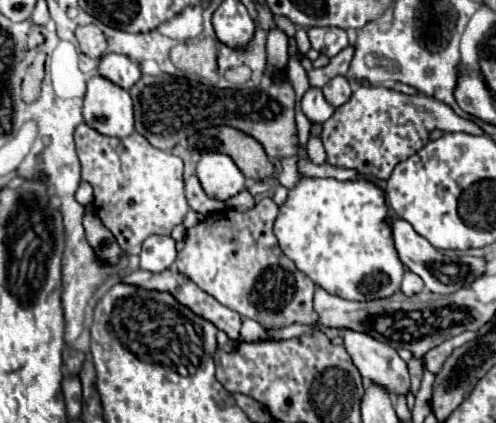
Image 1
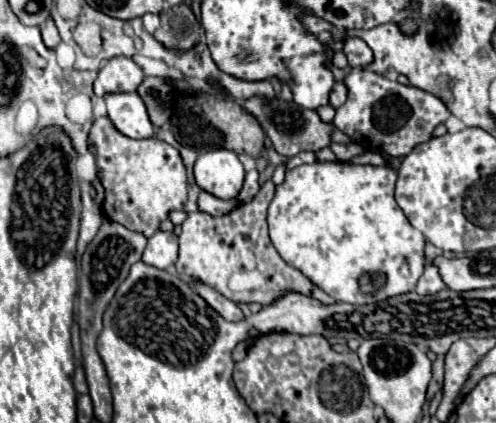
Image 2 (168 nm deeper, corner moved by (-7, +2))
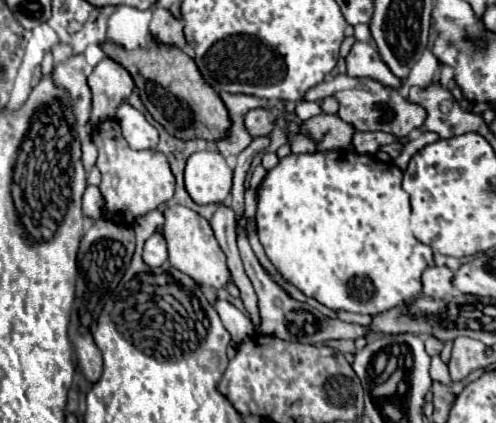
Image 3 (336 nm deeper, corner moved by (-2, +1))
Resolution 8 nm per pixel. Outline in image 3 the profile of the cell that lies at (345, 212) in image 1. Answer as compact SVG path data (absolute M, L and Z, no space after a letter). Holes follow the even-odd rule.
M325 151L325 153L305 153L305 155L287 155L281 159L281 163L271 169L267 173L267 177L263 179L263 183L257 189L259 195L259 203L257 203L257 235L259 241L267 253L267 257L271 259L271 263L279 269L279 273L293 283L295 287L299 287L307 297L317 299L319 303L323 303L325 307L337 311L337 309L345 309L345 311L353 311L353 313L363 313L363 315L375 315L381 311L387 311L403 301L407 301L409 297L417 295L421 291L421 273L433 265L433 253L427 245L423 245L421 241L415 239L415 235L411 233L409 227L409 217L405 213L401 213L401 209L397 207L395 199L401 193L401 169L393 163L385 163L379 161L373 155L359 155L355 151Z

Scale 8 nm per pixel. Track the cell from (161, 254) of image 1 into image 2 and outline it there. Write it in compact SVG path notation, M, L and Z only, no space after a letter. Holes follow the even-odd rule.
M156 232L148 238L148 246L144 250L142 260L154 268L168 268L176 262L178 244L174 232Z

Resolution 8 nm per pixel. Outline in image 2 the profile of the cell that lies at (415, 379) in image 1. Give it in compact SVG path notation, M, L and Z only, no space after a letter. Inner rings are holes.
M438 356L434 362L434 376L430 380L428 394L436 394L438 390L442 390L442 386L444 386L444 358Z

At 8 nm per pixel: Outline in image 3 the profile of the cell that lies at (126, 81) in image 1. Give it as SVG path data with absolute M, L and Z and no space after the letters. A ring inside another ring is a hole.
M103 59L87 79L93 103L91 103L91 119L101 123L105 119L115 117L115 109L131 95L135 83L127 69L113 59Z

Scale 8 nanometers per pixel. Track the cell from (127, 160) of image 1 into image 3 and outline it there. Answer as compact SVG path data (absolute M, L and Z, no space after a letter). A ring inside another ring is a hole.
M117 119L101 121L97 127L97 133L93 135L93 143L97 145L97 151L99 151L97 167L103 175L99 189L105 199L107 219L115 223L131 225L131 215L133 219L139 219L149 211L157 209L159 205L171 201L175 193L175 175L171 173L165 153L157 149L147 149L147 151L131 149L121 135Z

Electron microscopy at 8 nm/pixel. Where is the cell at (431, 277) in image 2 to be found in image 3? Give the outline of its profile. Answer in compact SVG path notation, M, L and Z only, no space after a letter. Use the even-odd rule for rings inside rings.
M435 265L427 267L421 277L423 295L431 299L443 299L453 289L451 277L453 277L453 271L447 267L435 267Z

